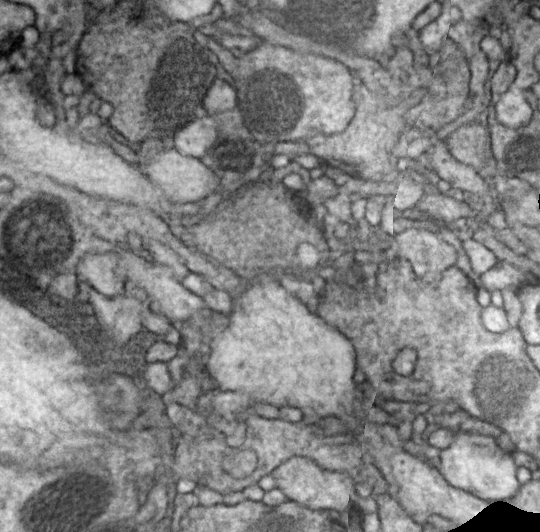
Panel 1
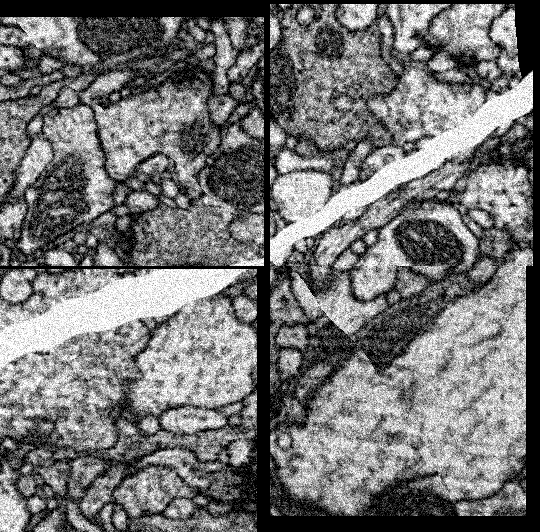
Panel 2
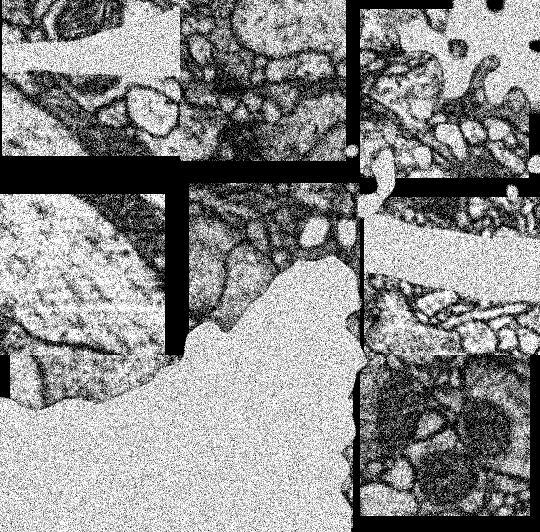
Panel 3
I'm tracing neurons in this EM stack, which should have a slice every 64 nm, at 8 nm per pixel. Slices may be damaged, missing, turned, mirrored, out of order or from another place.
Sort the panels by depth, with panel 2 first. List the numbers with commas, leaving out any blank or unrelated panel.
2, 3, 1

